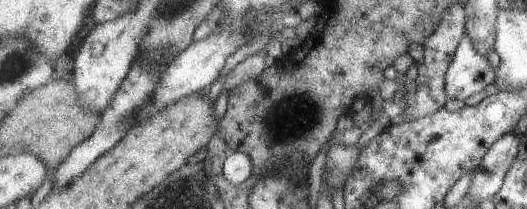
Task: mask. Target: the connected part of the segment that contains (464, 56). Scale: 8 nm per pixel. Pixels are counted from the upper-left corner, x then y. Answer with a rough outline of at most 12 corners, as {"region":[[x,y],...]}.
{"region":[[466,32],[447,73],[449,99],[483,92],[497,74]]}

